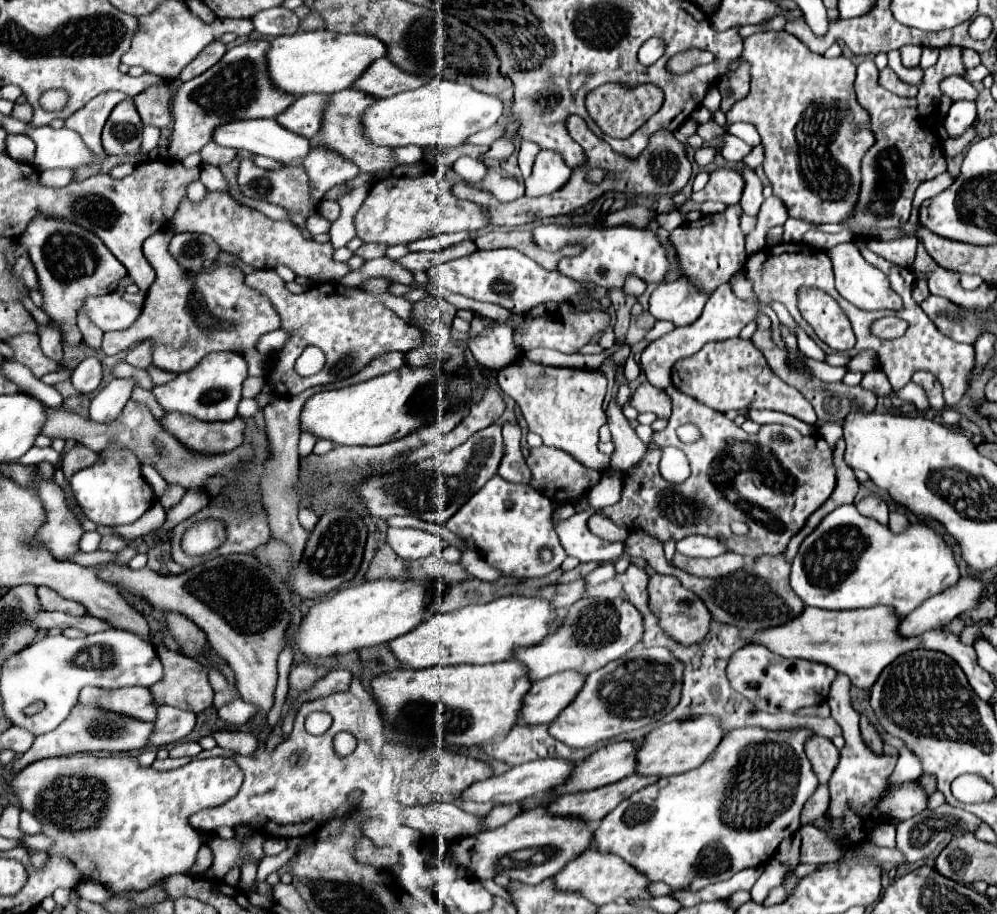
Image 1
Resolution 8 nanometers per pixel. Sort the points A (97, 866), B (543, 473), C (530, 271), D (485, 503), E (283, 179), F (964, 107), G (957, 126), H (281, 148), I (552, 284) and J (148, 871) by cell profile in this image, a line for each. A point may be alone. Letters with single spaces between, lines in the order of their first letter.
A J
B
C I
D
E
F G
H

